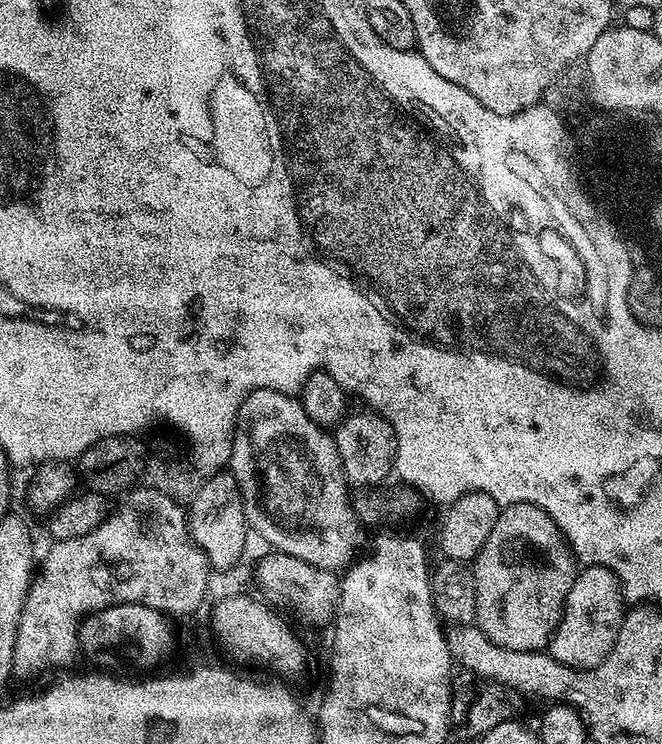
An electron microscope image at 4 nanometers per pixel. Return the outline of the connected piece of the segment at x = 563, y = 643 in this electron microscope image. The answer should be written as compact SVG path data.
M588 566L583 570L577 571L574 586L570 586L570 594L564 603L564 615L550 641L551 656L571 668L581 670L597 668L606 658L606 654L610 654L610 650L618 638L618 630L624 621L625 611L626 601L622 595L620 582L609 568Z

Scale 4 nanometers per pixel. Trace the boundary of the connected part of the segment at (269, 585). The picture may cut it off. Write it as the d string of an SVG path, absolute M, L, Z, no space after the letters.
M268 550L256 564L256 584L265 592L263 595L273 605L289 608L302 623L313 624L316 628L335 621L340 606L340 582L341 577L333 569L302 562L302 558L294 558L285 552Z

